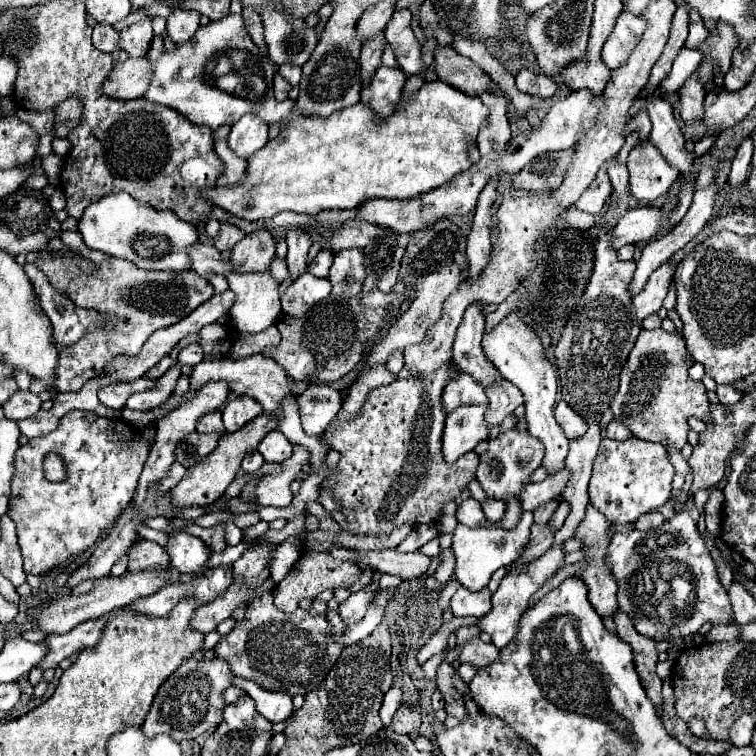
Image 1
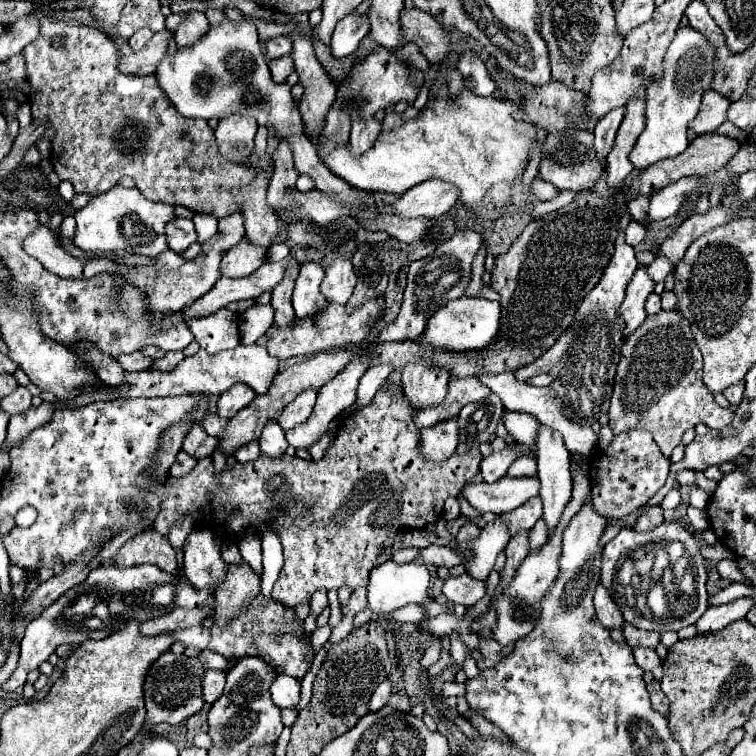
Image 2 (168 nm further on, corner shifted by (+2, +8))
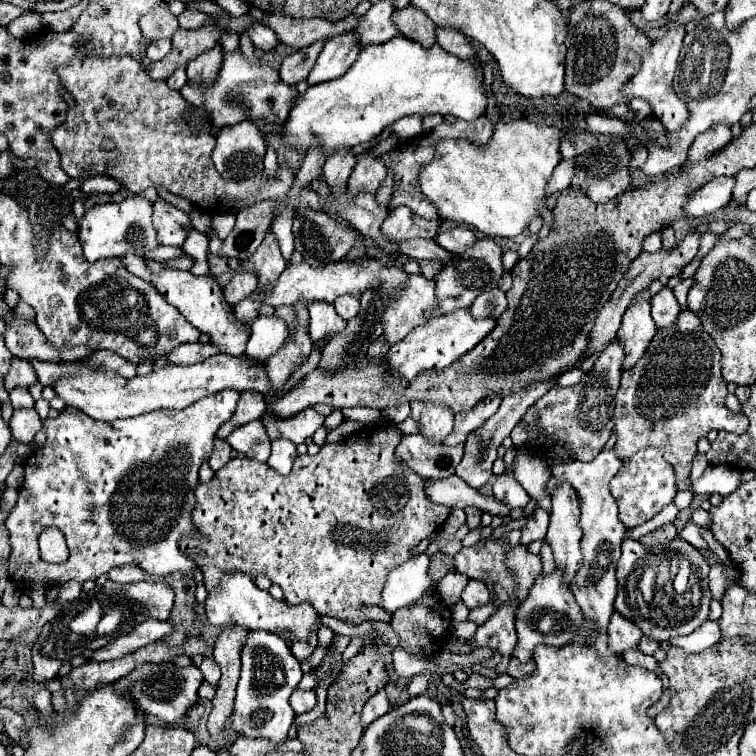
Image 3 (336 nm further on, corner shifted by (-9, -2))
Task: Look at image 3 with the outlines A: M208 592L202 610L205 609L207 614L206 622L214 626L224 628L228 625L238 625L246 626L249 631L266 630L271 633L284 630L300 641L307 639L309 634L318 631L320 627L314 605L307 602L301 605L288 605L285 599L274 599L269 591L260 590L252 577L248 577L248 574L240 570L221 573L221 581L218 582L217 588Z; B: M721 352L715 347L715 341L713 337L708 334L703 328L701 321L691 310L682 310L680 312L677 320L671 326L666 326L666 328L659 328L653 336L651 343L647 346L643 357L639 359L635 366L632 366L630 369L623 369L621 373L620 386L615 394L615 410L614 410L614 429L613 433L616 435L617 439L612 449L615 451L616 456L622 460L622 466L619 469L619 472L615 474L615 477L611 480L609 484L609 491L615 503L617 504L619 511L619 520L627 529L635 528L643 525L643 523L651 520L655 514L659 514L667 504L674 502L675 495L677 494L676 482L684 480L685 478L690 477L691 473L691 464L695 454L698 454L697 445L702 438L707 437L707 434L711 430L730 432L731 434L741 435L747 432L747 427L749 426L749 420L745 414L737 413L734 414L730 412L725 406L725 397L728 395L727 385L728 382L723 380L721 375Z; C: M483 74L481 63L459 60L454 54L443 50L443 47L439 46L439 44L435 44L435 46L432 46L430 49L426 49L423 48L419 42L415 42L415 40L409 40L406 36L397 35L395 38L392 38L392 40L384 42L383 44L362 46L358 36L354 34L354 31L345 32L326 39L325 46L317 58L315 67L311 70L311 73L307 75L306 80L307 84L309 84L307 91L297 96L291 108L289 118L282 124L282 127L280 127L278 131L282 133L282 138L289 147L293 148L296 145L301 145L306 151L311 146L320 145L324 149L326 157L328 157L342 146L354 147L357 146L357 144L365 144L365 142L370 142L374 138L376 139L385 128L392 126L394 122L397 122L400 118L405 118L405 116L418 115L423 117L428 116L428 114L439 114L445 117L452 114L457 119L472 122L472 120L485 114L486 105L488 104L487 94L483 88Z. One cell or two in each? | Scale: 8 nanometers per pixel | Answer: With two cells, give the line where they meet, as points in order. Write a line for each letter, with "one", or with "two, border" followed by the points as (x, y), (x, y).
A: one
B: two, border (622, 461), (643, 447), (658, 448), (673, 469), (677, 480)
C: two, border (362, 46), (358, 57), (340, 76), (309, 86)

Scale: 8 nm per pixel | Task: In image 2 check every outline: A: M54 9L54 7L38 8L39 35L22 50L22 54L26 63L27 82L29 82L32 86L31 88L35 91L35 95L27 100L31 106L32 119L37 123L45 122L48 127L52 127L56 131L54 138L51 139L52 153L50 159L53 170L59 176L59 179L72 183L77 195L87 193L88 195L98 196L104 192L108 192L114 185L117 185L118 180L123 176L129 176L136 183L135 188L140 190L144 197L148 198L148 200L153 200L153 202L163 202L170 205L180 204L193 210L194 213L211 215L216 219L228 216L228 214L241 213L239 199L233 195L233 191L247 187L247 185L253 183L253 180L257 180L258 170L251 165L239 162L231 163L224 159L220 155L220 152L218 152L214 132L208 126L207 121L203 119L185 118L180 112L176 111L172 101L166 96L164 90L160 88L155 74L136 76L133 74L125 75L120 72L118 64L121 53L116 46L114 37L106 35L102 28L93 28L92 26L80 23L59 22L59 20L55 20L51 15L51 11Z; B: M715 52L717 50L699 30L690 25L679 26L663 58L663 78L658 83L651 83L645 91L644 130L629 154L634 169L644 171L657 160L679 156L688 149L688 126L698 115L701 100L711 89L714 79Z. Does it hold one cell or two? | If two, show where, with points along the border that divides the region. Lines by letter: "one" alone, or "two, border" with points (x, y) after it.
A: one
B: one

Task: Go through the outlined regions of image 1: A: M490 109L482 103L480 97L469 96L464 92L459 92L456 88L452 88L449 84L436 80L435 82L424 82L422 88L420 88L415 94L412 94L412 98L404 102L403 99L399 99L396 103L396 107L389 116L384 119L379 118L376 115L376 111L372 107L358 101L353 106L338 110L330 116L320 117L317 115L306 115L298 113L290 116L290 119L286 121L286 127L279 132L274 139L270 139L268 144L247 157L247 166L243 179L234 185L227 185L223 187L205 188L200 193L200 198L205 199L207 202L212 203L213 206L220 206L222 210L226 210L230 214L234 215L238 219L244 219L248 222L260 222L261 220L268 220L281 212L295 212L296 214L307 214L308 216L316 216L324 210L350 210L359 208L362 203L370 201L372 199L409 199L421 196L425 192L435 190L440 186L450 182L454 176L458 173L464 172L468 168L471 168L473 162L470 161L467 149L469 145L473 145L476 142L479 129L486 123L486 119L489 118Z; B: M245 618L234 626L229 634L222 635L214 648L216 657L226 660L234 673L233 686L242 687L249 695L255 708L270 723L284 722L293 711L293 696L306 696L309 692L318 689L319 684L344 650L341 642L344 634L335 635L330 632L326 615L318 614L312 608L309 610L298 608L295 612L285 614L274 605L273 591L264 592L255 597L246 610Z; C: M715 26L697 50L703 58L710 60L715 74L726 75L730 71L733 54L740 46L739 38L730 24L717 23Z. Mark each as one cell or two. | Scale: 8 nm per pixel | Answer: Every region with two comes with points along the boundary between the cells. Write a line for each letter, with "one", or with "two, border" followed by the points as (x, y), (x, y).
A: one
B: two, border (235, 677), (249, 679), (269, 691), (281, 691), (291, 697)
C: one

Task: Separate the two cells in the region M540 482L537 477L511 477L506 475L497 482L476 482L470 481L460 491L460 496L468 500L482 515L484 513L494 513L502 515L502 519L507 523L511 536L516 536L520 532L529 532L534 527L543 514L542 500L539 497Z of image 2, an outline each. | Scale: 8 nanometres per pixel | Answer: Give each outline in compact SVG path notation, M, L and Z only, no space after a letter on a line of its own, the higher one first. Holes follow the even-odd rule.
M506 475L497 482L476 482L470 481L460 491L460 496L464 496L468 500L470 506L473 506L482 515L484 513L494 513L496 515L505 514L519 508L521 504L525 504L527 500L534 496L539 496L540 482L537 477L511 477Z
M534 496L510 512L505 512L502 519L507 523L511 536L520 532L529 532L542 517L543 505L539 496Z

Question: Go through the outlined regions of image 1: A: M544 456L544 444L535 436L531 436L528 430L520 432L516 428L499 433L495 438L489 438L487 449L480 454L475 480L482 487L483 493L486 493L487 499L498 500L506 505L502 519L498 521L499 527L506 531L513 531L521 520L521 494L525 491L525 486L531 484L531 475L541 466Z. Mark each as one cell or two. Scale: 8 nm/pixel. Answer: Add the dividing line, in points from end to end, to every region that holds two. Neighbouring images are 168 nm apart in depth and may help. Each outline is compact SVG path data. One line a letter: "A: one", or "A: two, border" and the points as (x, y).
A: one

